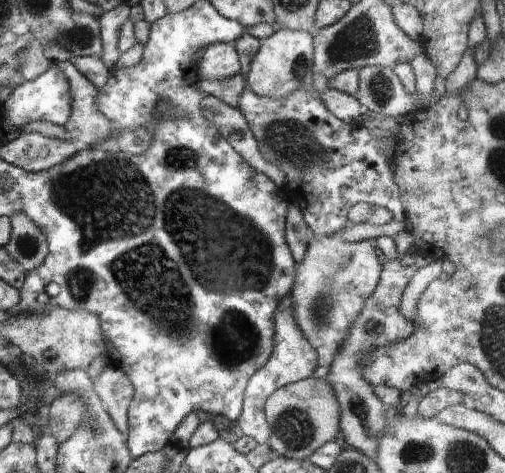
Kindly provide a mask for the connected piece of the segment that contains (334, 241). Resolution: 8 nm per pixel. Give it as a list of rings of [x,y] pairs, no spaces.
[[[393,218],[384,225],[348,221],[347,226],[341,229],[339,234],[321,237],[320,239],[316,239],[311,234],[304,259],[297,269],[296,288],[293,289],[289,300],[292,304],[293,318],[296,319],[297,326],[300,327],[319,354],[319,368],[312,374],[316,379],[327,380],[328,374],[331,372],[332,362],[339,350],[343,348],[344,338],[351,332],[356,318],[363,312],[365,301],[371,299],[373,290],[376,290],[377,282],[380,282],[381,264],[379,264],[379,258],[377,258],[377,252],[375,252],[376,239],[379,237],[392,238],[399,231],[407,228],[406,222]]]

